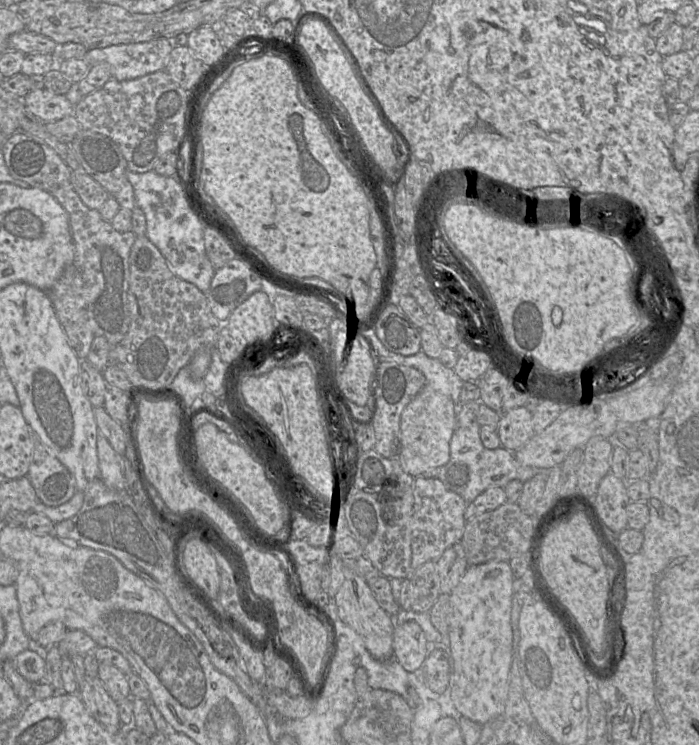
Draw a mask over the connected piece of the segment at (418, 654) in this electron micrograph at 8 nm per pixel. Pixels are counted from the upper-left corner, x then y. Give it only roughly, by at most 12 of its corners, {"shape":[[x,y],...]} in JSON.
{"shape":[[414,621],[395,624],[393,656],[407,671],[424,661],[427,640]]}

